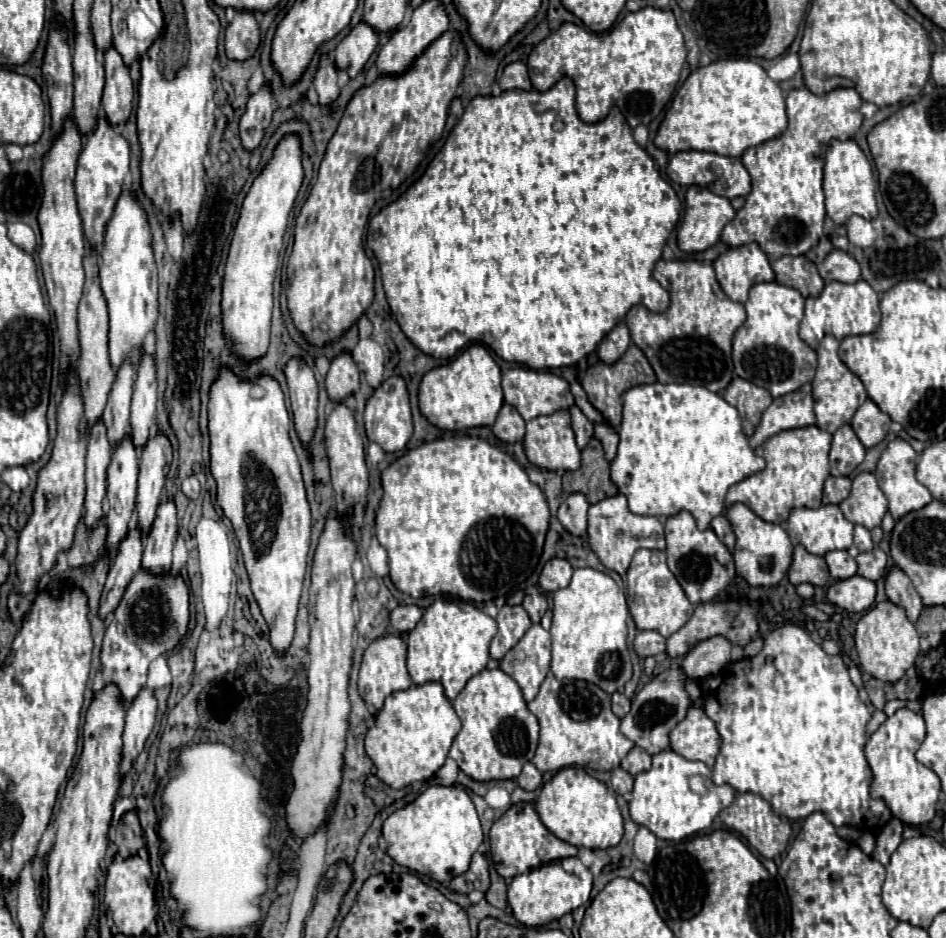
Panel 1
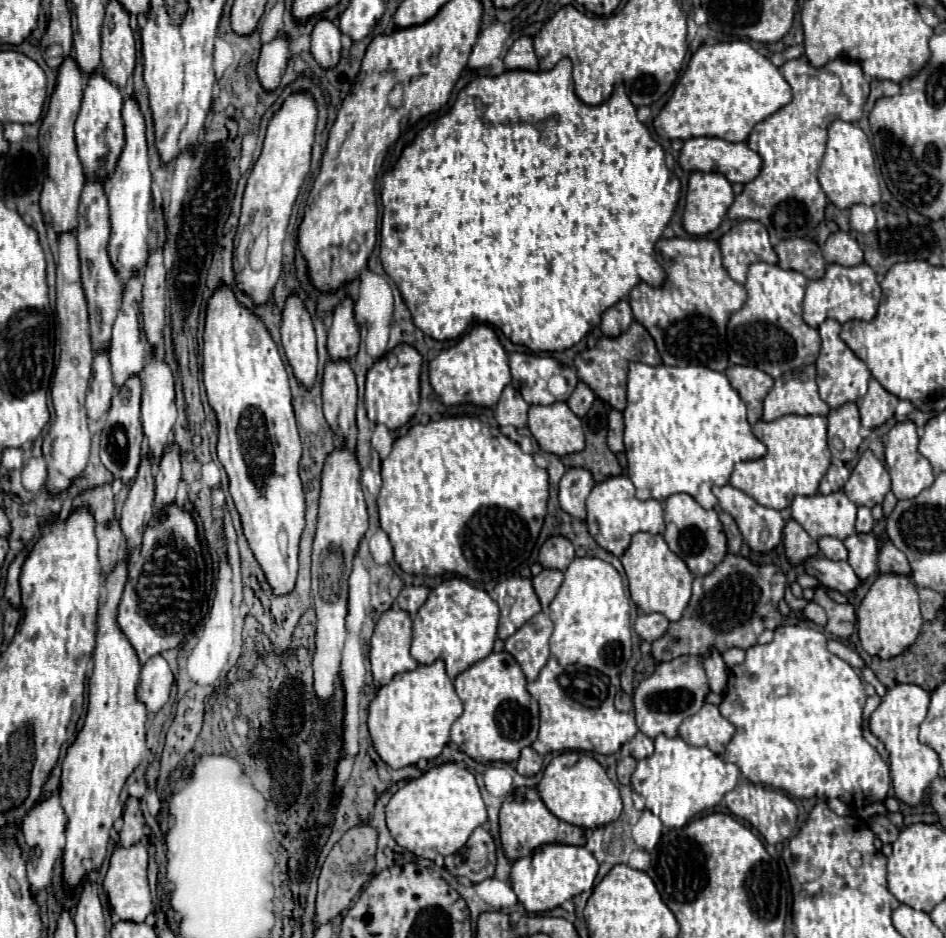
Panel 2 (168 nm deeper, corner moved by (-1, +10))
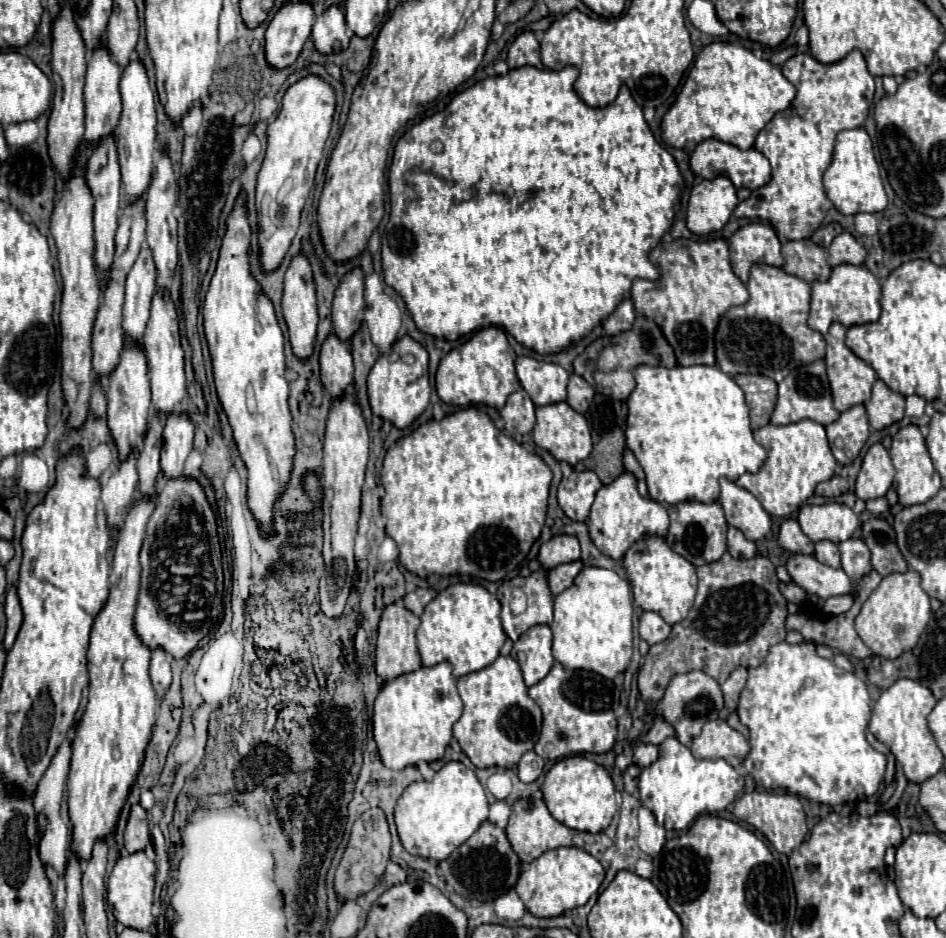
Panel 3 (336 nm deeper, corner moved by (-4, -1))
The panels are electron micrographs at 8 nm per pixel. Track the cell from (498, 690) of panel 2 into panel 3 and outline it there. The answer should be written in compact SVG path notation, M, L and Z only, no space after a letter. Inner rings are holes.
M498 656L494 664L458 680L464 714L454 724L454 738L476 768L516 768L522 754L532 750L542 728L542 712L528 698L522 670L512 656Z

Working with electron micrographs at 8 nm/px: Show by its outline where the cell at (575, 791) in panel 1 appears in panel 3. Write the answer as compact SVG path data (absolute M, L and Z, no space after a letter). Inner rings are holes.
M570 756L570 758L562 758L560 762L556 762L546 772L542 794L544 794L544 802L550 814L558 822L580 832L596 834L596 832L606 830L618 810L616 790L614 790L608 770L584 756Z

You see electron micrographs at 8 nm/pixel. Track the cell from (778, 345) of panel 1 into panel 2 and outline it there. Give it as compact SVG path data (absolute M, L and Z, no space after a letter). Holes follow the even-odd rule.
M753 263L747 273L745 305L729 317L727 345L729 361L737 365L757 367L771 377L779 377L787 369L809 365L817 359L821 337L801 317L801 303L807 287L807 277L799 271L787 271L779 265Z

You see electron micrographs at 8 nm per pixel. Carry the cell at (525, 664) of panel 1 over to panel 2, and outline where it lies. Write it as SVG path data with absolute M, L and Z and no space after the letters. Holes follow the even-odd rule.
M541 611L505 641L505 651L517 659L529 683L535 681L535 677L549 659L551 633L553 633L553 623L549 615Z

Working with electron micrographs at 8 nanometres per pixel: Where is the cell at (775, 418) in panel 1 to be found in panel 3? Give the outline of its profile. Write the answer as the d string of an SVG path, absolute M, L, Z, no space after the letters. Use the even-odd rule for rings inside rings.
M824 360L812 362L808 366L802 366L794 372L790 372L786 376L786 380L782 380L782 384L778 384L778 400L776 400L776 408L772 414L770 424L774 426L784 426L784 424L792 424L792 422L800 422L800 420L814 420L822 426L838 420L838 412L832 406L832 394L830 394L830 386L828 386L828 378L826 378L826 366Z

